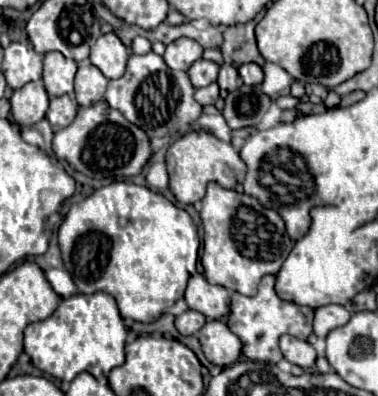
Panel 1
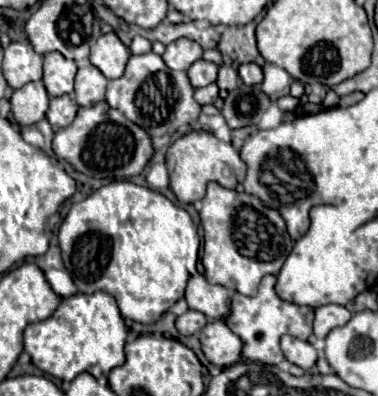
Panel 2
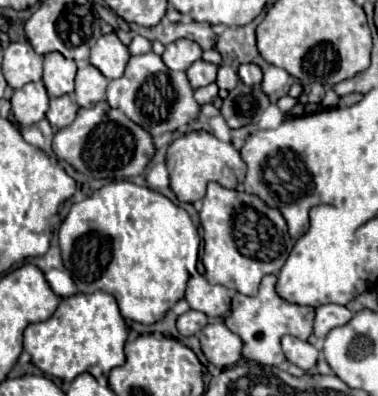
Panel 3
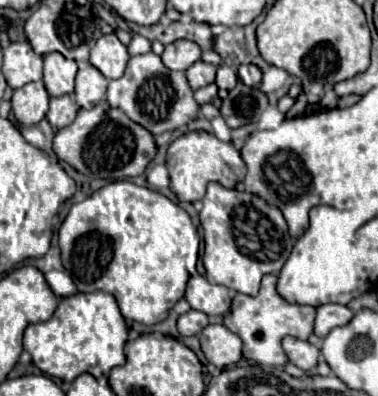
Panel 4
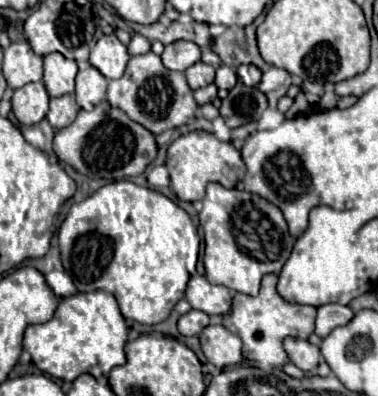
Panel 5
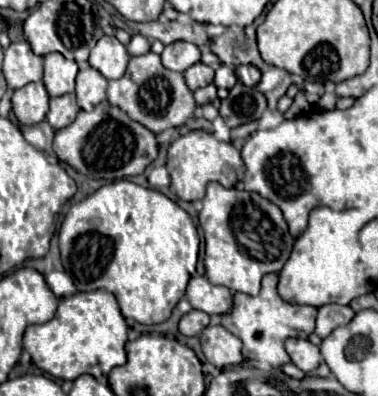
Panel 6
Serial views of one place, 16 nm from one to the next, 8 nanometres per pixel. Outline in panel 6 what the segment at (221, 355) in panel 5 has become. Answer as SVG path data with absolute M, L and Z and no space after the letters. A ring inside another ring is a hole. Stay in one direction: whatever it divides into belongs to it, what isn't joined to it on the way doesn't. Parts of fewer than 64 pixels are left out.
M220 324L208 326L200 334L200 342L202 342L202 352L204 352L206 360L210 364L214 364L216 368L236 366L236 364L246 362L246 358L240 352L242 342L232 332L222 328Z

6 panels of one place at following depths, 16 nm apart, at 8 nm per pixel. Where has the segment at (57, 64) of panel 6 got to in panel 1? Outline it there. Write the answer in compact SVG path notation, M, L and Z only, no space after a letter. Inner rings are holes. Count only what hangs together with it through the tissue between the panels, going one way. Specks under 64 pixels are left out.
M60 52L44 54L44 86L50 98L74 92L76 62L60 56Z

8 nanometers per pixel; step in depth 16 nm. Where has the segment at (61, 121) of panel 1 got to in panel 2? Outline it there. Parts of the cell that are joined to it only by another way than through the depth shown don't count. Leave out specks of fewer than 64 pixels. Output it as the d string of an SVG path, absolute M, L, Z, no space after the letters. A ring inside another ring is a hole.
M58 96L50 100L50 108L48 108L48 122L52 124L54 130L64 128L68 124L72 124L72 120L76 118L78 112L78 104L70 98L70 96Z

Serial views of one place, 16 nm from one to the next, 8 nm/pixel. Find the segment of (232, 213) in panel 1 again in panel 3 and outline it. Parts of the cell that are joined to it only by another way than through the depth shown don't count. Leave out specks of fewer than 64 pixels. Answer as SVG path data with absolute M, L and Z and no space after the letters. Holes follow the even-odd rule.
M216 182L208 184L202 200L200 222L204 228L204 268L210 284L222 284L246 296L256 296L262 276L278 274L292 252L294 240L278 208L268 206L248 192L228 190Z

